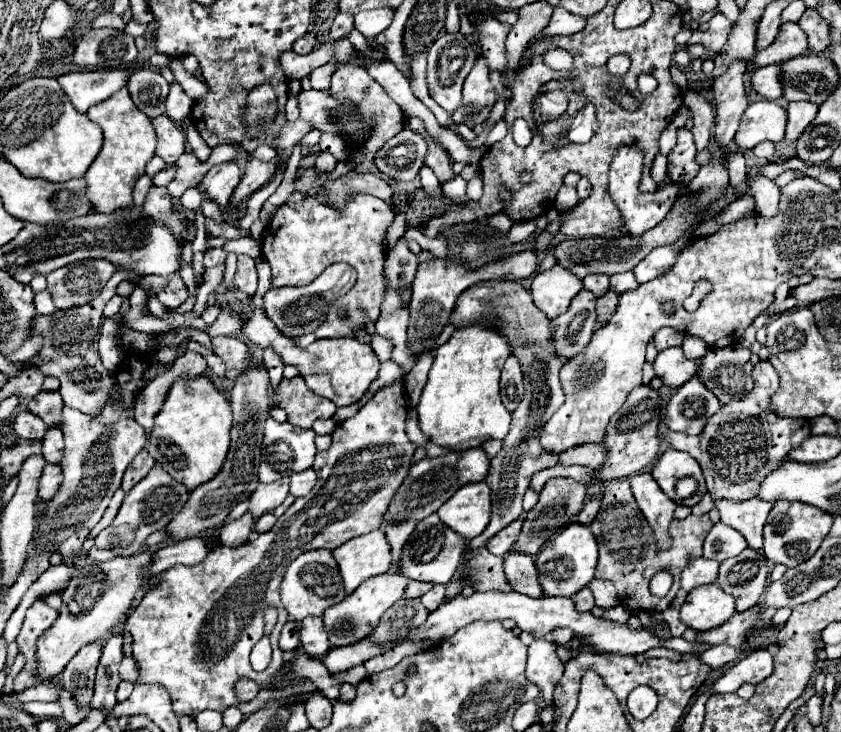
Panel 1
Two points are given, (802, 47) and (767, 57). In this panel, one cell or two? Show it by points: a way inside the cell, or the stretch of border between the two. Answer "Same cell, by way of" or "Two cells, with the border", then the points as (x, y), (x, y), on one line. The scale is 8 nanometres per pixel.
Same cell, by way of (784, 48)

